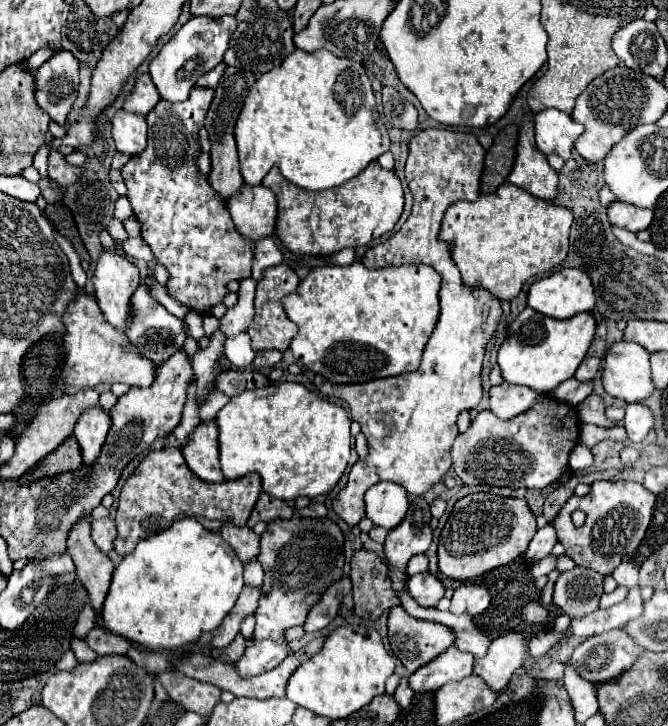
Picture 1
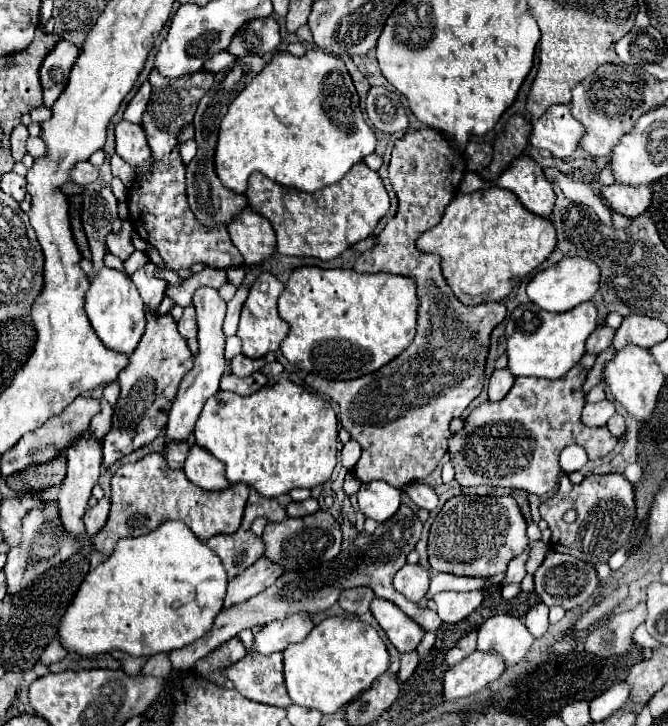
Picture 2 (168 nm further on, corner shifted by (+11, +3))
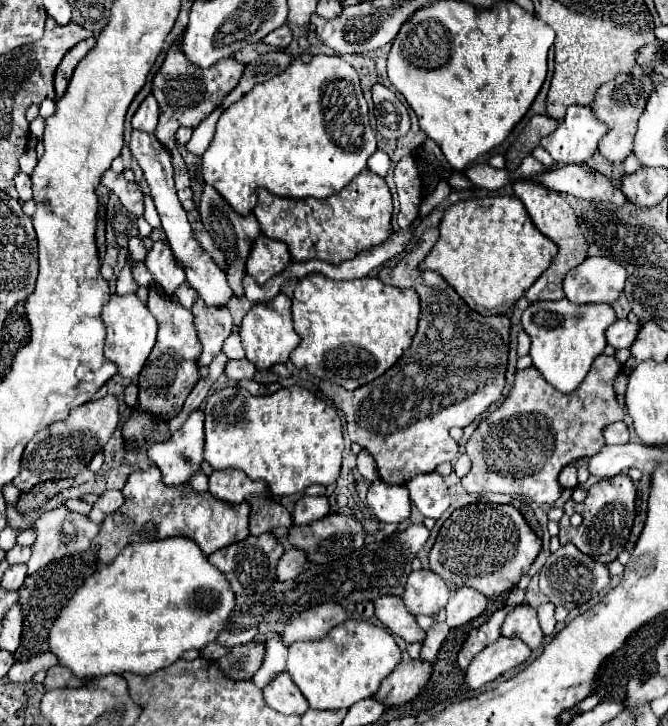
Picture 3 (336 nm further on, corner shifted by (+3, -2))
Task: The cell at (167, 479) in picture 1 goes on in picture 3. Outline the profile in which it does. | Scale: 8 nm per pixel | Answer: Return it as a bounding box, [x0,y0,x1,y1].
[91,467,251,563]

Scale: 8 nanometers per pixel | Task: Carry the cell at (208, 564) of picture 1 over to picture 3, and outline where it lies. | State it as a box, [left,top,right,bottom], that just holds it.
[49,535,235,677]

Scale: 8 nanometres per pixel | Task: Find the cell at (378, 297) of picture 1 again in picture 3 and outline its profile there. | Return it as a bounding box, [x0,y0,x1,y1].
[291,273,419,389]

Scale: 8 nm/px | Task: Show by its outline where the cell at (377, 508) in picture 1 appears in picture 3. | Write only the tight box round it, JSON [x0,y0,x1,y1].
[367,481,411,523]

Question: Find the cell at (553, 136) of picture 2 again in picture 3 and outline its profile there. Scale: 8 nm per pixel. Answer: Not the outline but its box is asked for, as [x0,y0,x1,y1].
[541,105,607,165]

